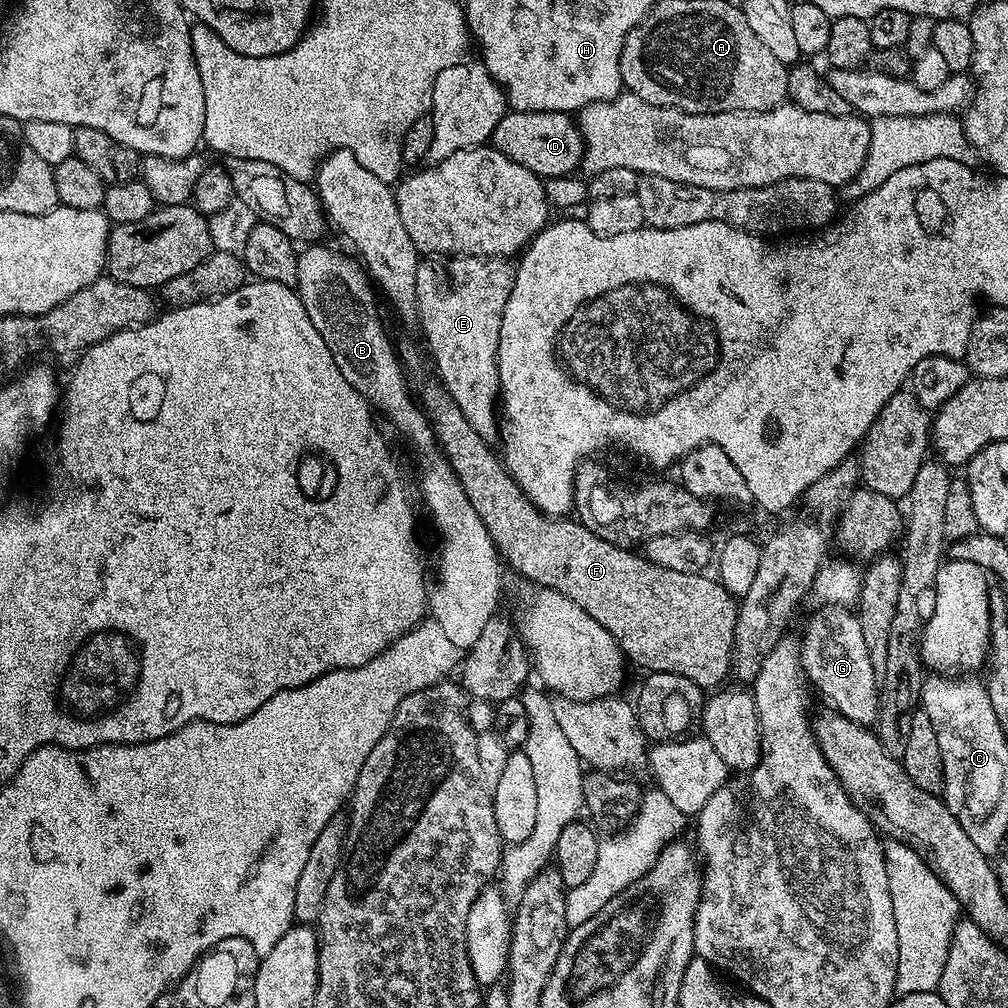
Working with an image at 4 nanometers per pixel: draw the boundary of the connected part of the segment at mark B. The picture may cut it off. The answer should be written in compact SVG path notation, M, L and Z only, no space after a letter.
M320 242L299 253L298 278L294 285L300 293L300 300L306 306L306 314L310 314L310 322L322 334L322 342L330 346L330 354L334 354L334 362L342 370L342 378L350 382L360 394L368 399L368 403L381 417L385 416L406 439L412 440L412 444L424 455L424 469L420 472L420 496L428 510L429 516L435 528L441 533L440 564L438 566L439 581L436 590L429 595L429 609L431 617L442 626L446 638L455 644L456 648L467 650L481 637L490 618L497 613L500 602L500 588L502 586L502 572L500 564L502 560L496 549L496 544L490 538L485 523L478 516L477 510L471 505L466 496L466 490L462 488L462 482L456 477L456 471L452 469L448 461L444 459L439 447L437 447L436 433L432 431L432 424L424 415L417 397L410 391L410 380L400 363L397 345L392 344L388 337L388 328L380 317L380 308L376 305L377 289L370 279L367 271L362 267L359 259L351 260L332 248L323 248Z

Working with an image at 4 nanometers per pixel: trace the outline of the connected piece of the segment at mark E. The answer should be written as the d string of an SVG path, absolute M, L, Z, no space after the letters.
M456 256L449 260L452 261L448 264L448 281L443 284L436 280L426 288L427 295L429 292L440 296L440 300L421 299L418 324L424 327L435 371L454 402L458 402L458 410L466 414L466 422L478 430L483 440L492 442L498 436L498 401L502 396L500 331L514 268L504 258Z

